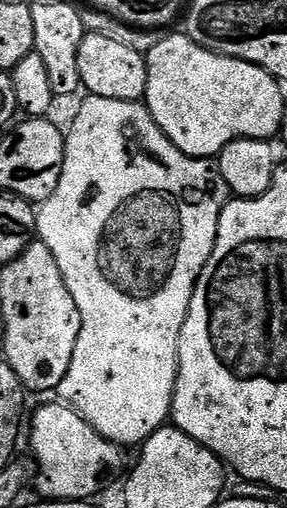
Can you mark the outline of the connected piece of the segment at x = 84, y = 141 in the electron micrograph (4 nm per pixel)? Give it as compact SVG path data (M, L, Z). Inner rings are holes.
M87 94L86 100L78 107L78 116L74 119L66 136L66 160L60 173L60 185L56 185L56 193L48 197L37 208L38 235L40 242L52 249L52 257L56 257L56 265L60 265L60 273L68 285L68 293L76 301L76 309L80 309L82 328L80 337L76 337L76 353L72 353L72 365L68 365L68 373L64 373L64 381L56 389L61 402L69 403L74 410L81 413L108 441L117 443L123 448L145 443L146 438L156 433L161 427L167 426L174 406L174 386L178 380L178 346L180 345L180 329L184 329L184 321L188 317L190 302L198 284L200 273L212 257L212 249L216 245L220 213L228 201L228 188L220 173L217 162L208 159L193 159L184 154L156 125L152 113L146 108L145 102L112 101L108 97L96 97Z

